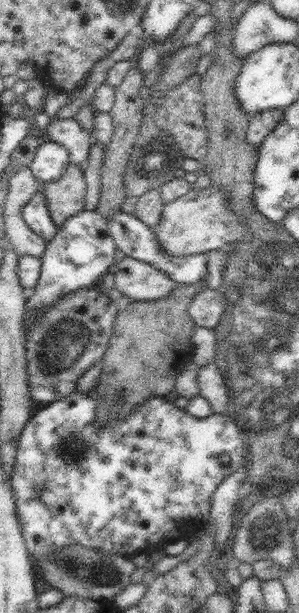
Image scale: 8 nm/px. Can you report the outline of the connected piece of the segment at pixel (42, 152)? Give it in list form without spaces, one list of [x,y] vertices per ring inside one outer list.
[[[45,138],[29,167],[39,180],[47,183],[59,180],[69,161],[70,156],[65,146]]]

